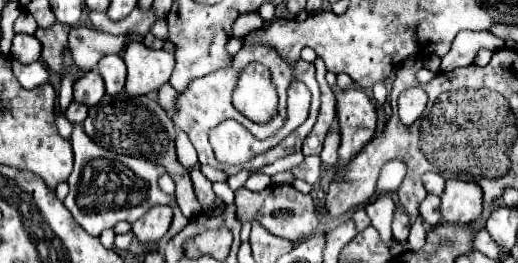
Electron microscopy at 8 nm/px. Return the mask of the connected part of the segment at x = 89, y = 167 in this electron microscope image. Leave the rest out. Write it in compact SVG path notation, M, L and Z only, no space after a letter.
M73 123L69 141L75 153L75 167L67 179L69 195L65 197L63 205L89 235L99 237L103 229L111 229L119 221L135 223L141 215L145 215L145 211L149 211L149 207L173 201L157 185L157 179L165 173L163 167L137 157L113 155L113 151L93 143L93 139L89 139L89 135L83 131L81 123Z

